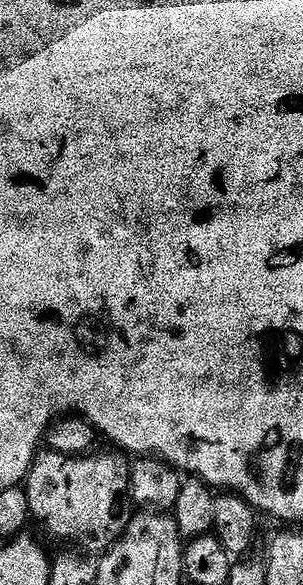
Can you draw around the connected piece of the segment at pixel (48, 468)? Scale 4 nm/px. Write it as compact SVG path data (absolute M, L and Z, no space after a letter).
M50 450L40 451L31 463L31 470L25 481L31 520L39 523L53 539L64 540L67 543L64 545L74 546L87 554L106 552L121 539L127 528L128 517L123 516L123 507L129 504L131 494L131 464L122 451L110 451L99 450L85 456L66 456Z

